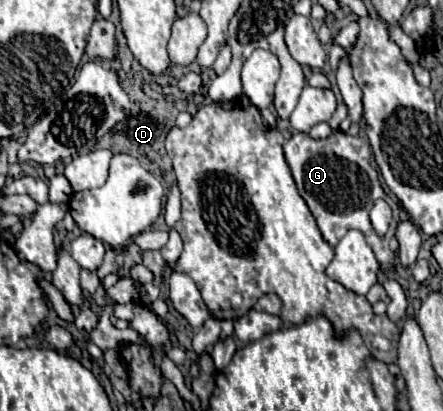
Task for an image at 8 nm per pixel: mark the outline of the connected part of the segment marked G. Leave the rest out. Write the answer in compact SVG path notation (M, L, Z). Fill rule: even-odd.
M340 130L334 132L326 140L312 140L304 132L294 132L290 136L290 140L284 142L284 156L290 166L292 178L298 186L298 192L306 200L310 212L314 214L324 240L330 246L336 246L338 240L350 228L356 228L364 234L366 244L374 250L382 270L386 270L394 260L394 252L390 250L388 242L390 242L390 236L396 232L400 206L396 200L386 196L386 192L380 186L378 172L370 164L370 156L372 156L370 144L366 140L362 140L360 136L346 136ZM378 198L386 200L394 210L394 220L392 220L386 236L378 236L368 218L368 210L372 208L374 200L378 200Z

